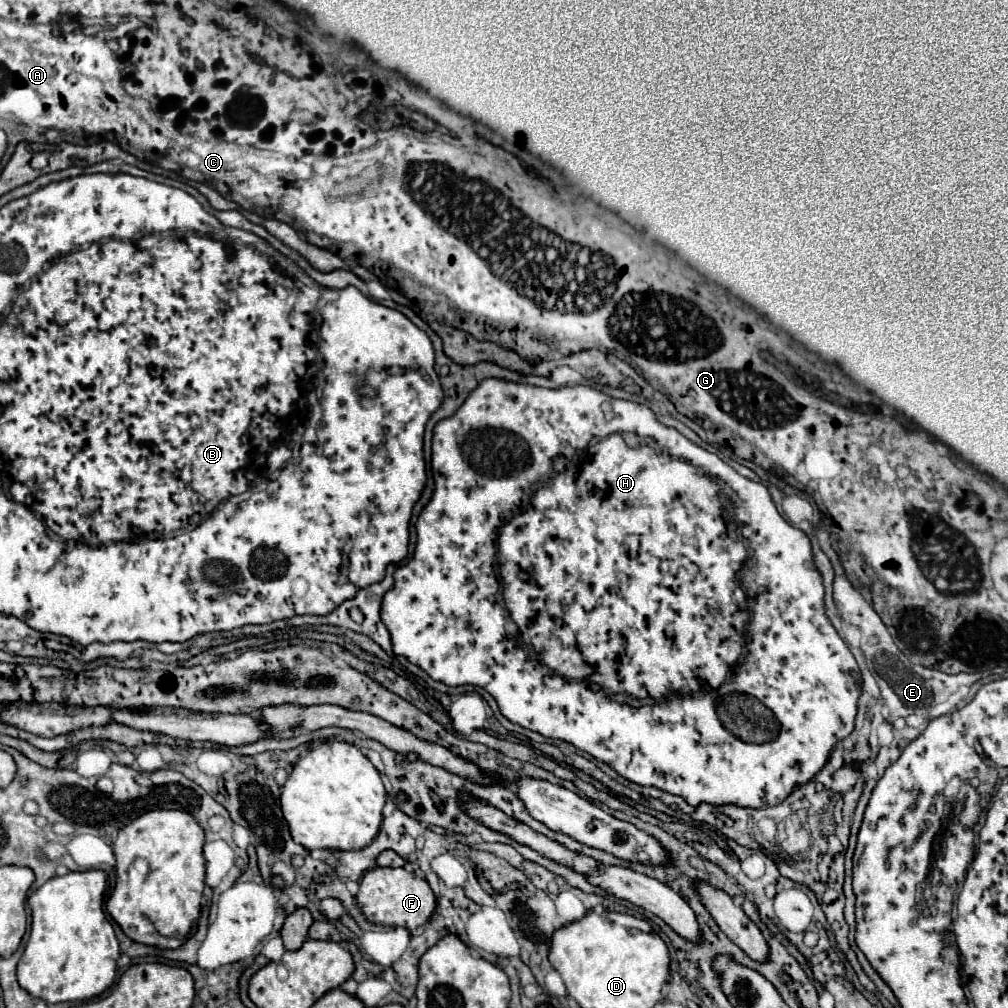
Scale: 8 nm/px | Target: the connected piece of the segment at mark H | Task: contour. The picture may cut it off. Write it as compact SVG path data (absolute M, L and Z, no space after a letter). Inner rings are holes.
M487 378L485 382L481 382L481 386L477 386L477 390L473 390L473 394L469 394L469 402L465 402L465 406L461 406L461 410L457 410L457 414L453 418L445 418L445 422L439 422L435 426L431 466L433 466L433 476L435 476L435 492L433 492L431 502L423 508L423 512L415 524L415 528L417 528L415 554L413 554L411 562L397 566L397 570L393 574L395 586L383 598L381 620L385 622L387 630L391 632L393 652L397 656L405 656L411 664L425 670L433 680L443 682L445 686L461 686L461 684L479 686L497 700L501 714L507 720L511 720L513 724L539 732L541 736L547 736L547 738L565 740L565 742L573 744L575 748L591 754L599 762L609 764L619 776L623 776L635 784L641 784L641 786L655 786L669 794L677 794L691 806L697 806L701 802L707 802L713 806L735 804L735 806L749 806L749 808L775 806L791 794L795 784L805 784L811 778L815 778L815 774L827 762L833 746L841 738L851 734L855 714L857 714L857 700L861 694L859 668L857 668L857 662L855 662L853 654L849 652L847 644L839 638L839 634L829 624L829 620L823 612L823 582L821 582L819 570L813 566L809 538L799 528L793 528L787 520L783 520L783 516L777 512L777 508L769 496L769 490L763 484L743 478L731 466L727 466L719 456L707 452L701 446L695 446L685 436L681 436L675 428L669 428L669 426L663 426L661 422L657 422L655 414L647 406L609 398L607 394L603 394L591 386L549 390L549 388L521 386L515 382L501 382L497 378ZM603 402L609 402L613 406L611 420L607 420L601 410ZM621 434L637 434L639 438L653 438L657 442L657 446L663 450L663 454L655 452L649 446L639 446L639 450L629 448ZM593 438L597 438L601 442L597 442L589 448L585 470L577 464L571 464L569 470L565 470L553 478L555 462L559 458L573 458L577 452L585 450ZM705 474L709 474L711 478L719 478L717 482L725 482L725 486L729 486L729 490L733 494L737 494L731 500L731 504L733 504L731 508L733 508L733 518L739 524L739 534L743 536L745 544L741 542L741 536L735 530L731 530L727 524L731 514L727 514L721 506L719 484ZM535 488L539 488L539 490L533 494L527 512L523 512L525 492L531 492ZM497 532L499 532L499 558L501 558L499 574L505 582L503 598L511 612L513 622L521 630L523 644L519 642L519 638L507 634L507 630L505 630L505 624L509 618L507 608L497 600L499 590L501 590L497 568L495 568L497 566L497 550L495 550ZM745 594L753 600L751 608L749 608L751 618L749 618L747 626L745 626L745 618L747 618ZM741 630L745 630L747 650L745 650L745 646L741 646ZM525 646L533 648L539 654L539 658L555 674L561 674L563 677L545 676L543 666L539 664L537 658L533 660L529 656L529 650ZM741 650L745 650L745 658L739 660L731 682L725 682L727 676L731 674L729 662L737 662L737 658L741 656ZM581 682L587 682L591 688L609 690L611 694L623 692L623 694L639 698L639 700L645 700L649 696L657 702L641 706L641 708L633 708L633 706L613 700L609 694L605 694L601 690L595 692L587 684L581 684Z

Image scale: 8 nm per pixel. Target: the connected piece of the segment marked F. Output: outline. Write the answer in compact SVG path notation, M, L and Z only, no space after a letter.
M373 868L365 872L365 876L359 882L359 892L355 898L363 916L371 924L403 926L407 930L423 926L437 906L435 894L429 888L429 884L423 878L407 872L405 868Z

